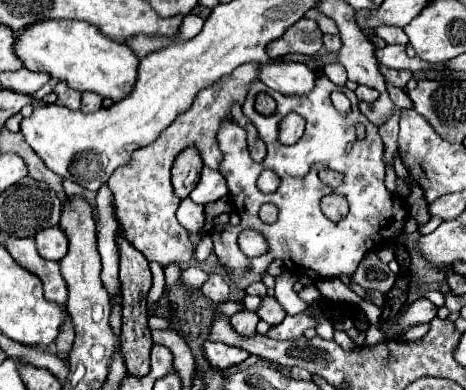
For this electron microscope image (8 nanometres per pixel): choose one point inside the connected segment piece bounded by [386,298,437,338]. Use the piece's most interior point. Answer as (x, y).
(422, 311)

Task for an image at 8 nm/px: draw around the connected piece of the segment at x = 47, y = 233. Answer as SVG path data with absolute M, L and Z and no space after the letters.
M59 226L45 228L45 230L37 232L35 240L37 240L37 250L39 250L39 254L41 254L43 258L47 258L47 260L59 262L59 260L67 254L69 240L67 240L65 232L63 232Z

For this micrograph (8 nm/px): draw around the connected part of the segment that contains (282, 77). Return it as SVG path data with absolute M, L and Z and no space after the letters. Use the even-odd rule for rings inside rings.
M265 62L259 64L259 80L281 94L303 96L313 90L315 72L301 62Z

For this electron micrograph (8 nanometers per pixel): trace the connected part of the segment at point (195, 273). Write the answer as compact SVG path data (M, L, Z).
M191 266L191 268L187 268L187 270L181 274L181 280L183 280L183 284L185 284L187 288L201 288L203 282L207 280L207 272L203 272L201 268Z

